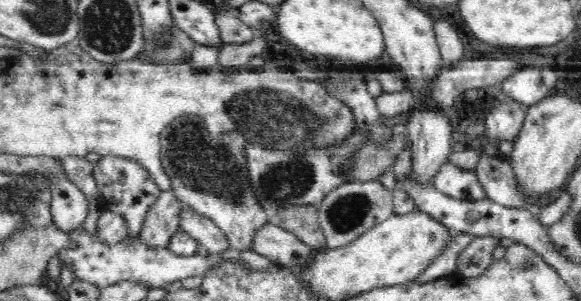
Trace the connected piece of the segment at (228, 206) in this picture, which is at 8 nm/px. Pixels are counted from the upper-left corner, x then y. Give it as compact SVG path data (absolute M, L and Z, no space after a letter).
M196 114L182 115L172 121L160 135L161 162L167 177L170 177L171 190L178 201L198 215L212 220L228 238L230 248L239 252L248 252L253 249L256 229L270 222L270 214L263 211L254 200L254 192L248 178L246 157L243 155L243 147L246 146L247 141L237 130L212 135L207 126L205 119Z

